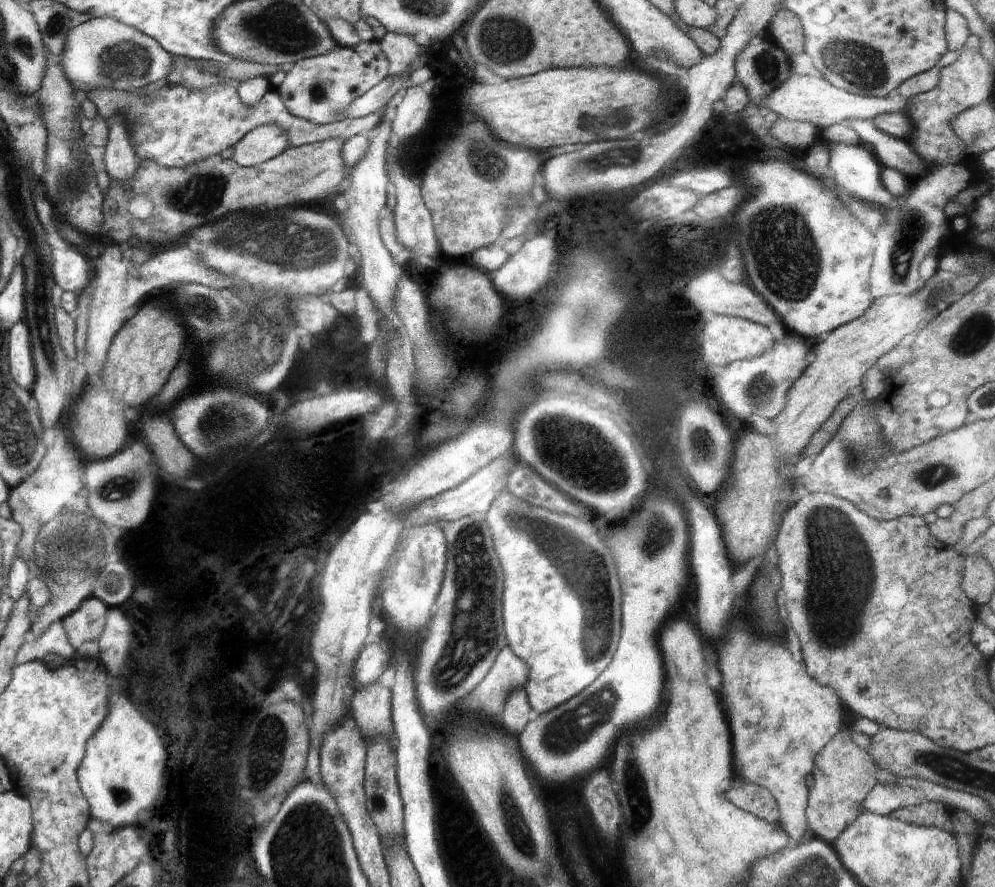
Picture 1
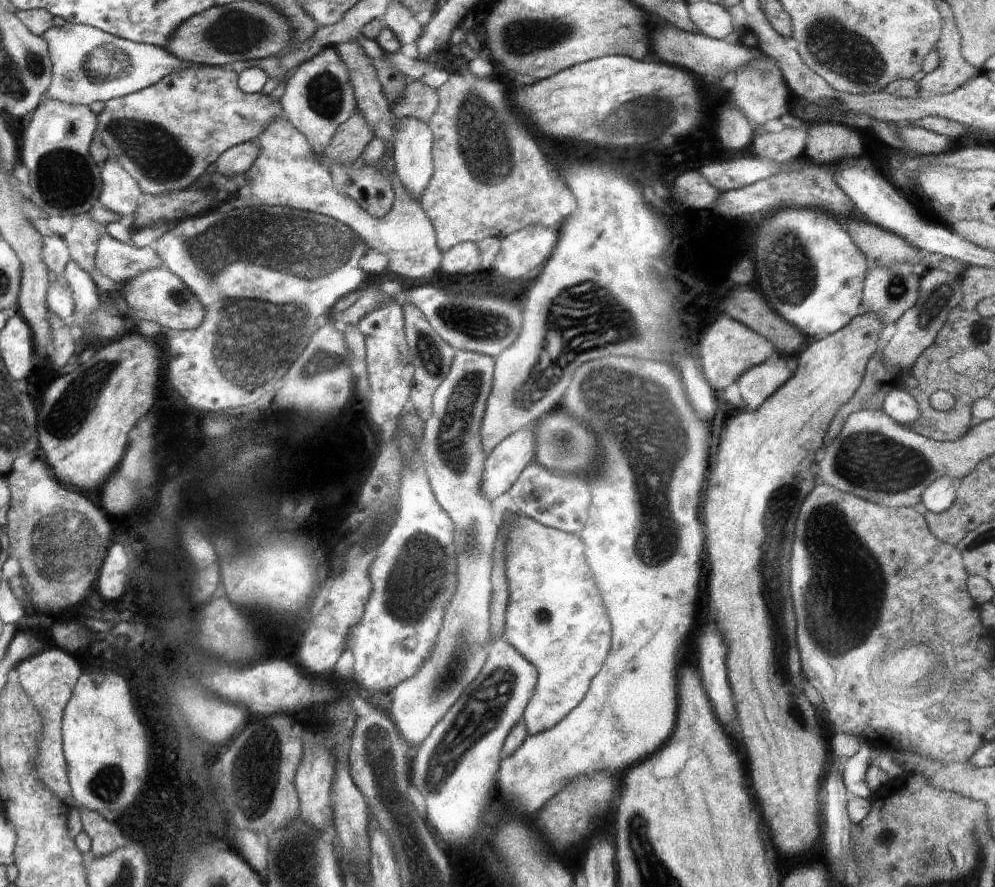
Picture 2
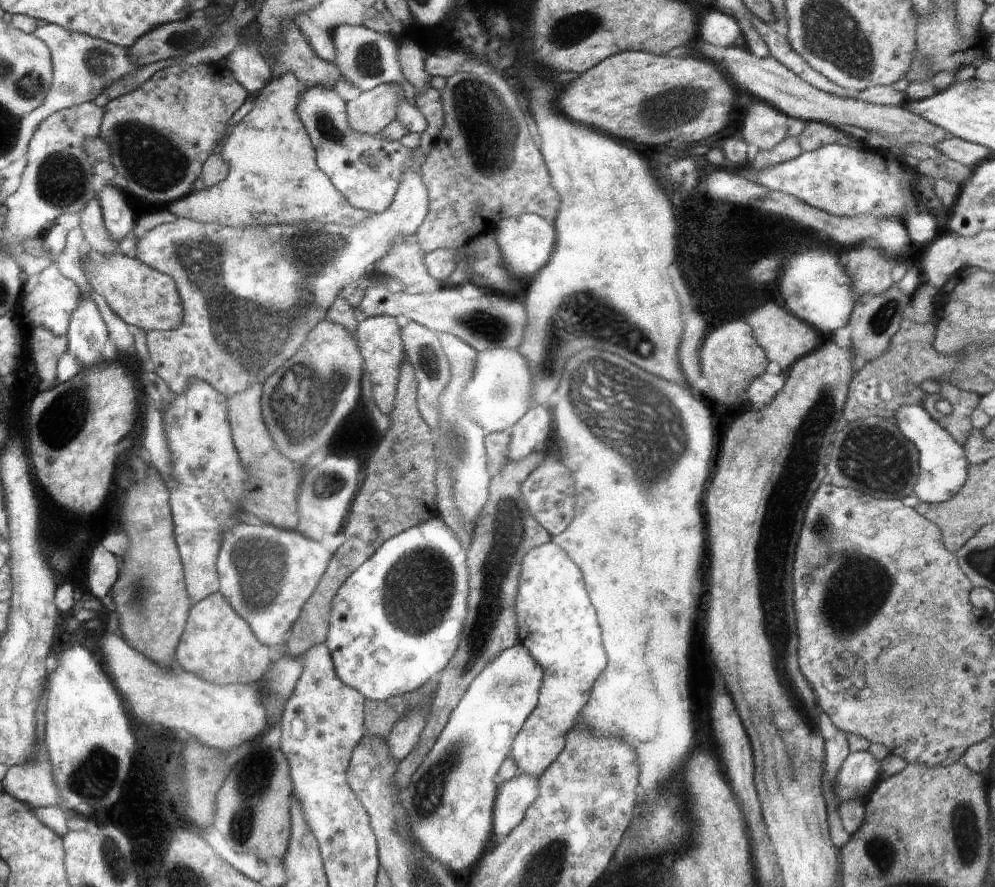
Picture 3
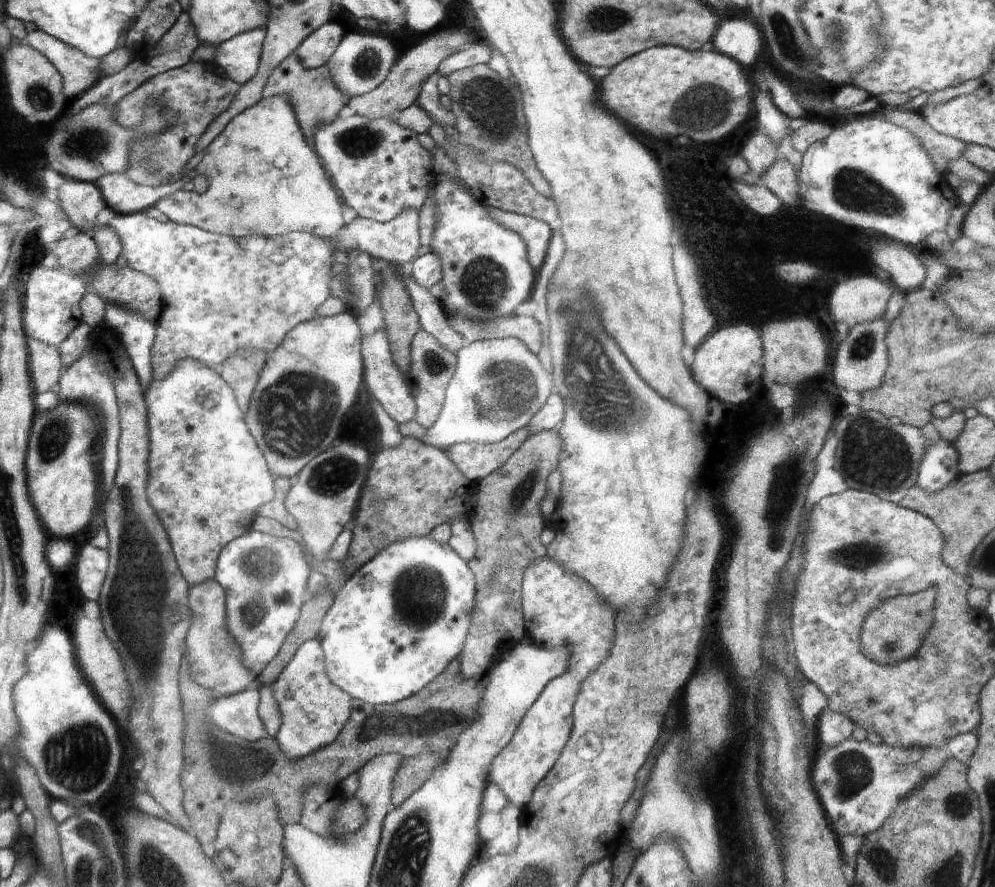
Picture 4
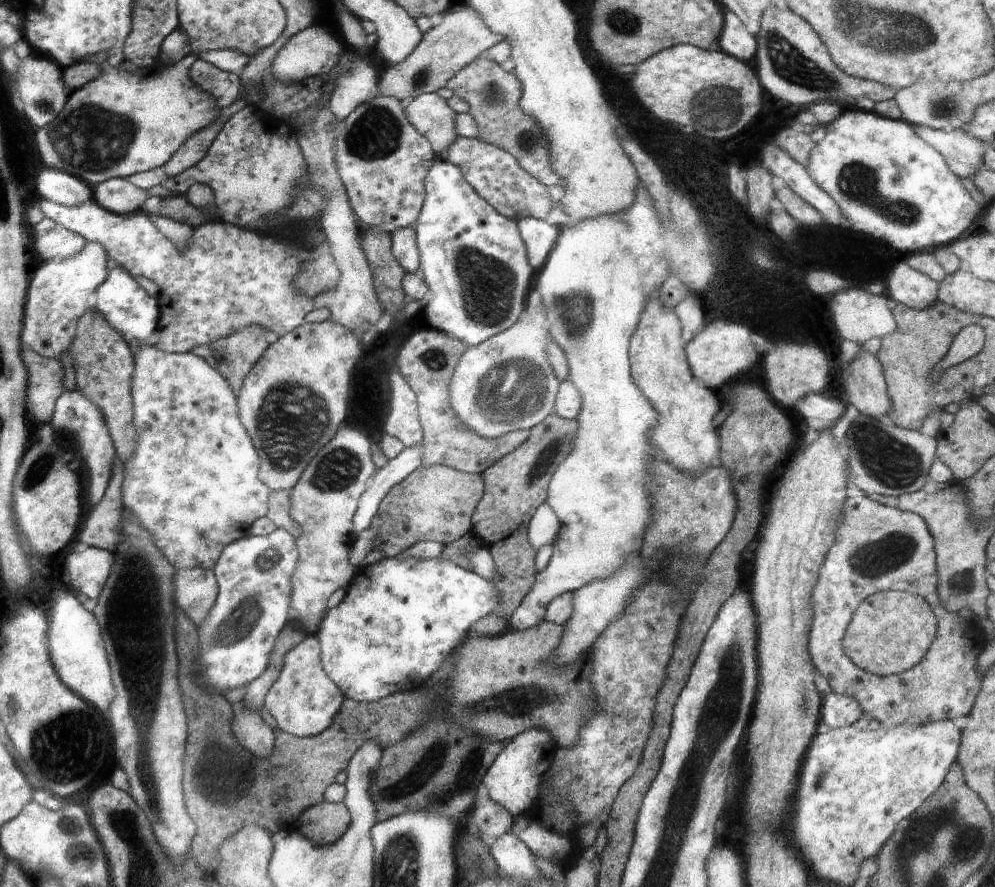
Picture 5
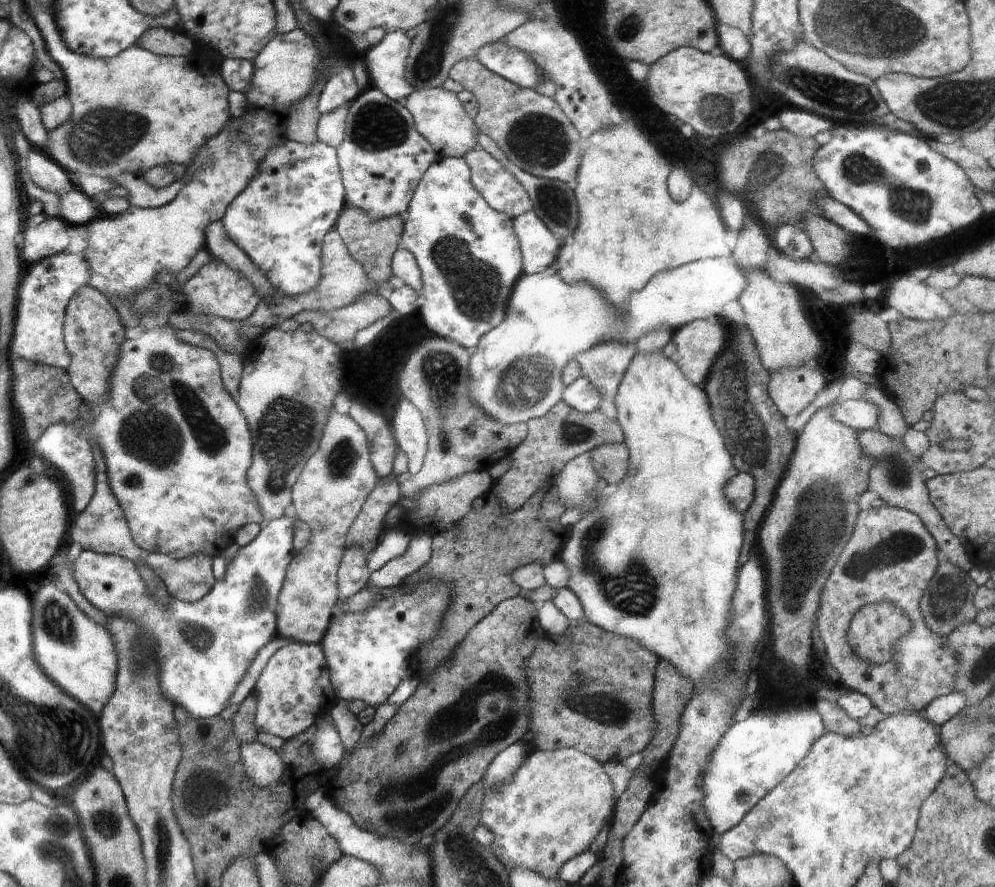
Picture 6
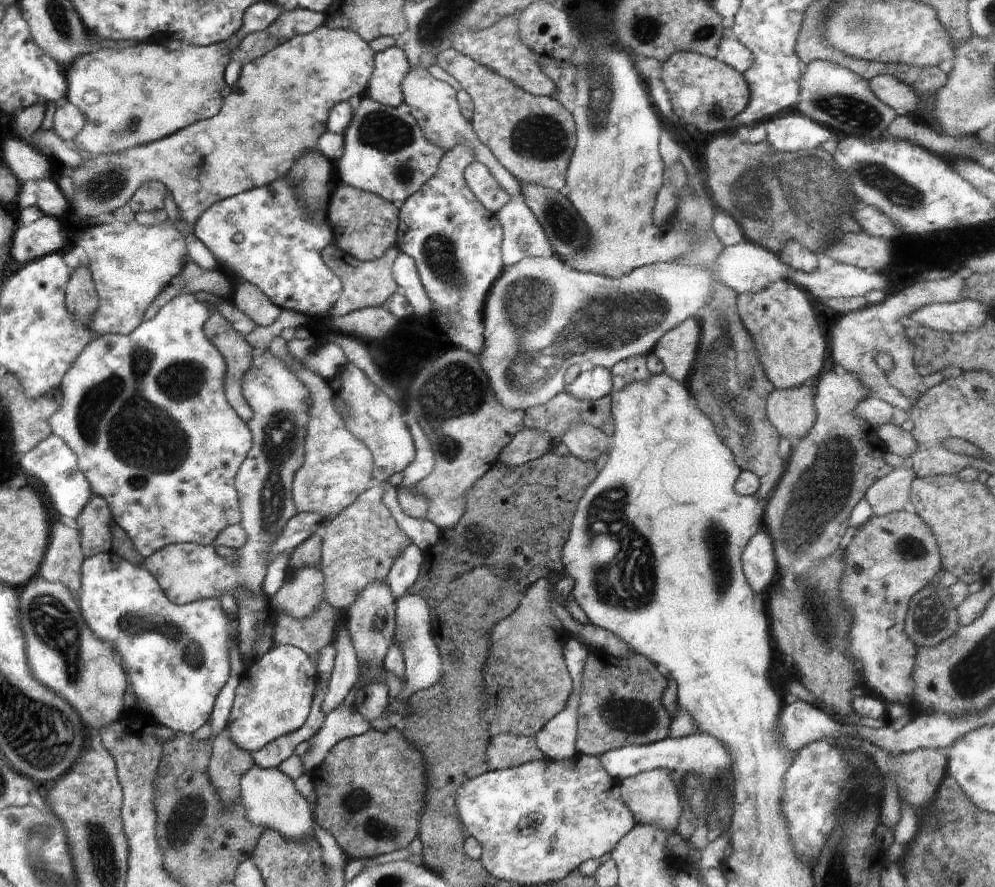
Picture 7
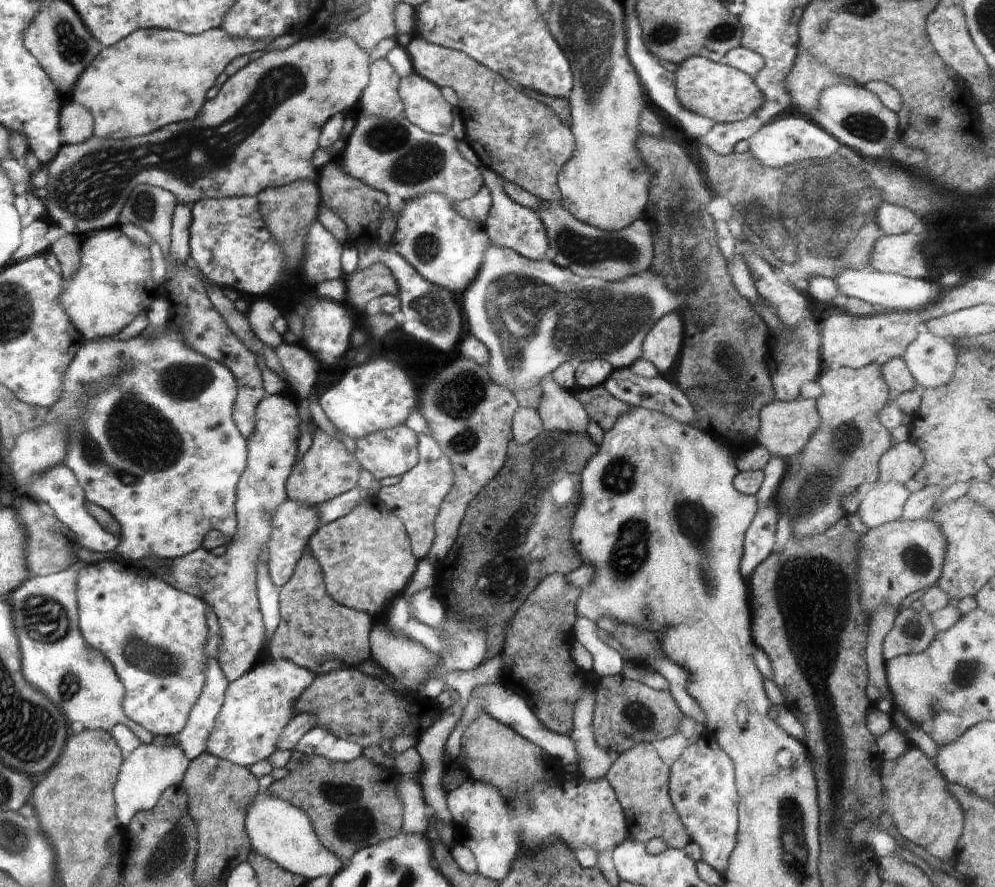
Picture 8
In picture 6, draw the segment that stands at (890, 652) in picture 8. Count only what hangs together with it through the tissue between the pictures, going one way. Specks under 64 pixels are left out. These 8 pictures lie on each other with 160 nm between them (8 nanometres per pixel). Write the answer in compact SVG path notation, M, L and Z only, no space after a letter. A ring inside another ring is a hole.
M941 557L936 574L930 579L920 599L920 612L925 625L936 634L948 636L958 625L974 621L978 612L973 602L977 588L977 584L968 576L967 571Z

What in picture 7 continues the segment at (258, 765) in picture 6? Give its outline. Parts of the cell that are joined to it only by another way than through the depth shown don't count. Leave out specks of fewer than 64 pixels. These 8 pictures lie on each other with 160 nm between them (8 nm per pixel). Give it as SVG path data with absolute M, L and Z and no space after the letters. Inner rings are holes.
M253 763L242 775L239 787L241 801L250 822L264 825L265 829L276 829L289 839L303 839L310 835L315 837L309 804L294 787L293 780L278 767L262 768Z

